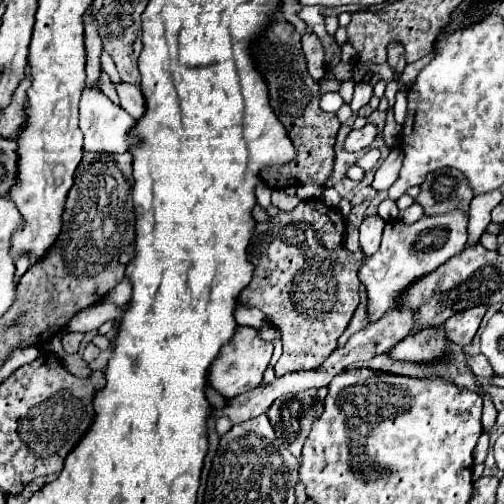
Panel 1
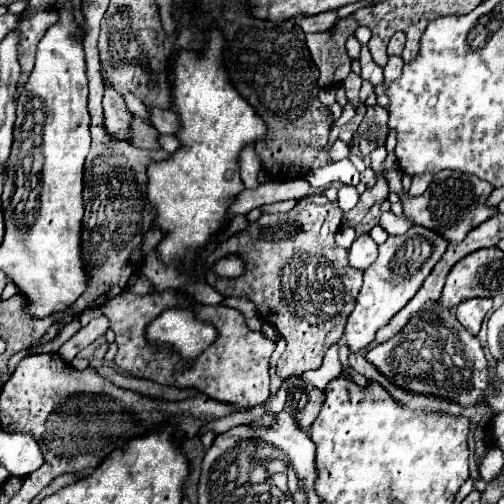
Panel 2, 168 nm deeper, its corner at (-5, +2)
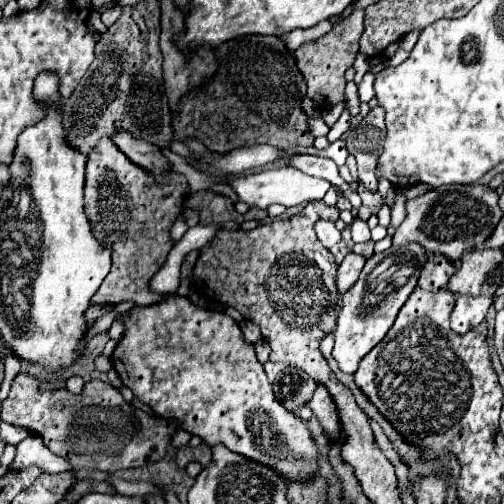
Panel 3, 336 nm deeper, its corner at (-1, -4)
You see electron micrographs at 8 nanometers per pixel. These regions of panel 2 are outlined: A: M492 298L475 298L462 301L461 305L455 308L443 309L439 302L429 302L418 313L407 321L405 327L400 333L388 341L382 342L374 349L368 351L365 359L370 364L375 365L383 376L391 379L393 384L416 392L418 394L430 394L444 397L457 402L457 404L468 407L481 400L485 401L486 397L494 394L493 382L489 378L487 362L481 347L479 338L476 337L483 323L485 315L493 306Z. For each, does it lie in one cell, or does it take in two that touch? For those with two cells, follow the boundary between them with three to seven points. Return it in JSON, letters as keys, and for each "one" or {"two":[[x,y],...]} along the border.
{"A":{"two":[[455,307],[457,320],[475,336]]}}

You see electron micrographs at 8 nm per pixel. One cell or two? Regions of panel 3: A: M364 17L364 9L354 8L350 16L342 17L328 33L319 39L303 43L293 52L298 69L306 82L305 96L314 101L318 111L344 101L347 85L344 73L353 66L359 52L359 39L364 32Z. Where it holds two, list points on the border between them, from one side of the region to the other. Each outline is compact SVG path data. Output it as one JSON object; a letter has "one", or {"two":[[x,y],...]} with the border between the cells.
{"A":"one"}

